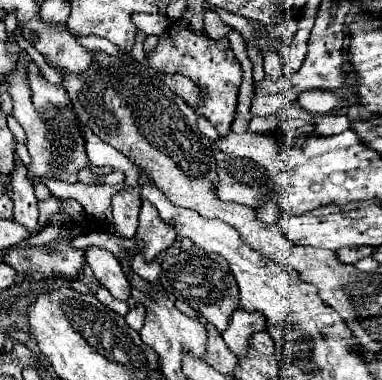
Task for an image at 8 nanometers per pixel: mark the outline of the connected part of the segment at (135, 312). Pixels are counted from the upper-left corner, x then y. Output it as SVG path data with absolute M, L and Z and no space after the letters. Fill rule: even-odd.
M138 304L136 308L132 308L128 314L126 314L126 322L130 328L134 328L136 332L144 326L144 320L146 320L146 306L144 304Z

